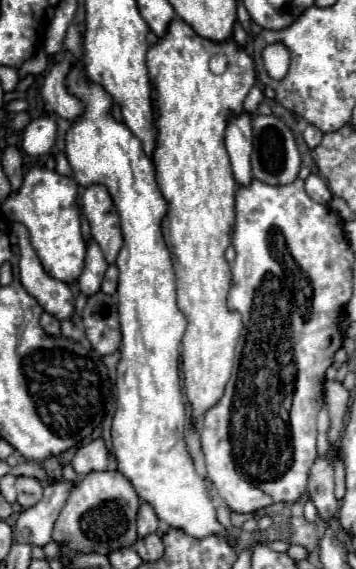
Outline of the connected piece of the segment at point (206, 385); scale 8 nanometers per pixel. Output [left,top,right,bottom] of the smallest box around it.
[148,18,256,426]

